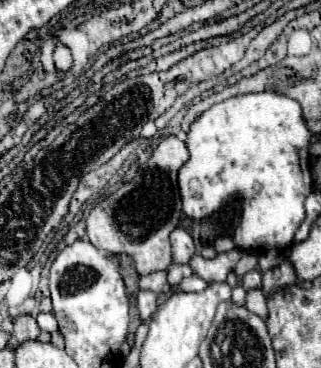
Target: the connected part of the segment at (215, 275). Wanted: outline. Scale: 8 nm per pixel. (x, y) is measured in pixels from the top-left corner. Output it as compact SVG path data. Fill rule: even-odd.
M238 248L218 254L216 258L202 258L200 254L194 254L188 262L188 266L194 270L194 274L206 282L224 282L228 276L228 272L236 266L236 262L240 260L242 252Z

